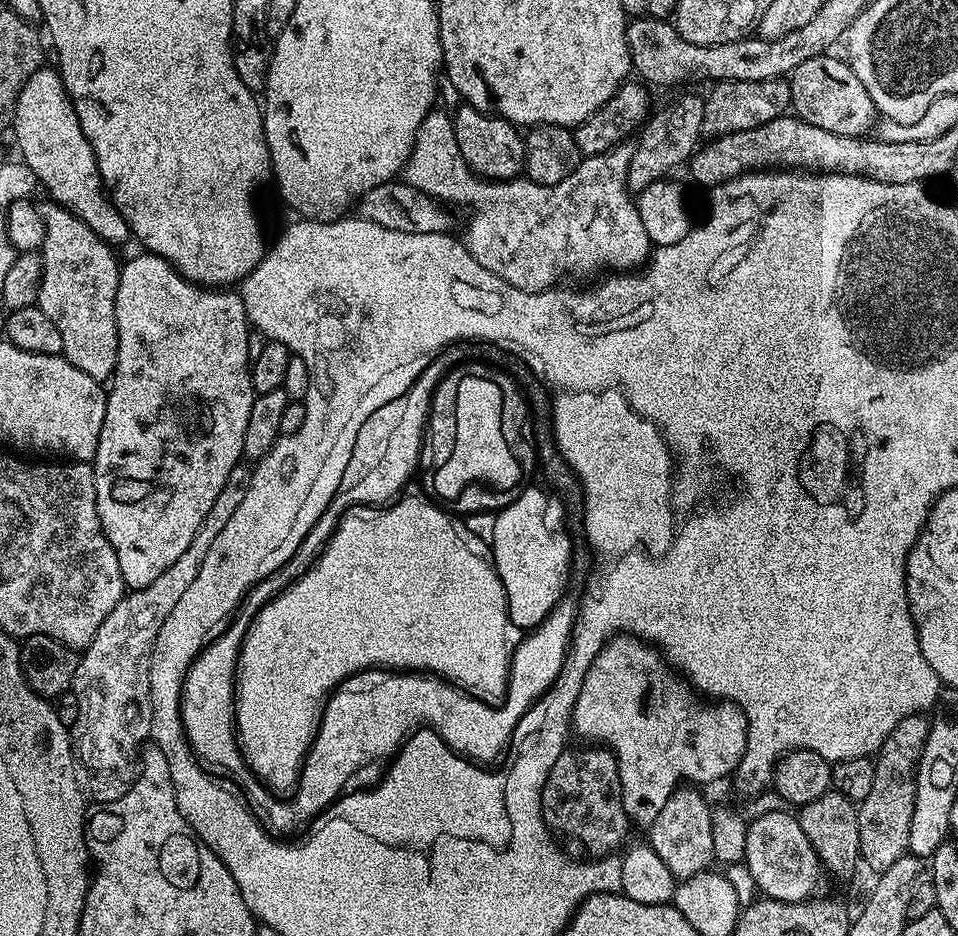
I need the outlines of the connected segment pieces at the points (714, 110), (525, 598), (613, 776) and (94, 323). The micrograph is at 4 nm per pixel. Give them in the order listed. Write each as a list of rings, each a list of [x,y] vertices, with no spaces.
[[[787,79],[763,80],[718,80],[711,85],[708,96],[703,97],[704,136],[715,138],[742,130],[754,130],[774,118],[785,115],[792,102],[792,86]]]
[[[529,486],[516,501],[499,509],[494,516],[490,559],[506,590],[508,617],[518,630],[534,629],[545,620],[564,597],[569,587],[568,571],[571,573],[574,568],[574,540],[564,529],[564,501],[553,493],[552,496]]]
[[[586,746],[584,750],[565,750],[558,759],[552,762],[552,769],[541,795],[541,807],[544,820],[553,833],[565,832],[572,840],[577,840],[584,848],[596,852],[592,854],[608,854],[612,852],[628,836],[630,821],[624,809],[624,800],[620,796],[620,775],[616,765],[616,755],[603,746]]]
[[[58,204],[43,209],[45,240],[42,247],[44,269],[36,304],[54,318],[58,334],[62,334],[63,356],[78,366],[92,380],[107,381],[116,368],[118,358],[118,326],[116,295],[121,265],[112,257],[113,249],[86,222]]]

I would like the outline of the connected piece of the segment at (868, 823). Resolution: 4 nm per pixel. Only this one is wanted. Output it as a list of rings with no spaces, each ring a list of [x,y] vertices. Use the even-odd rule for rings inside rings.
[[[924,714],[907,716],[890,730],[886,742],[874,753],[874,786],[864,800],[859,801],[858,814],[858,842],[860,843],[860,860],[872,871],[879,874],[890,870],[898,858],[908,852],[910,842],[910,822],[914,818],[914,790],[916,789],[916,768],[920,765],[920,755],[924,749],[924,740],[928,736],[929,717]]]

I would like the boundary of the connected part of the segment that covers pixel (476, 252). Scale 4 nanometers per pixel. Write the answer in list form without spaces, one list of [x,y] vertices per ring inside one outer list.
[[[433,110],[426,114],[422,126],[418,126],[416,145],[412,148],[402,176],[407,183],[438,201],[453,200],[456,204],[476,208],[468,220],[462,243],[476,259],[478,266],[490,270],[518,290],[541,292],[557,287],[567,272],[572,276],[592,276],[595,272],[603,273],[605,270],[624,274],[648,263],[654,245],[646,234],[646,226],[642,226],[642,218],[638,218],[633,193],[628,190],[628,171],[635,150],[635,143],[625,142],[615,144],[602,154],[583,157],[574,174],[570,174],[570,178],[562,178],[562,182],[554,186],[536,184],[527,178],[485,180],[472,171],[466,158],[462,158],[452,116],[443,110]]]

